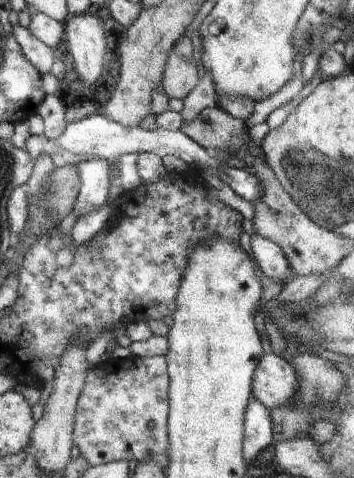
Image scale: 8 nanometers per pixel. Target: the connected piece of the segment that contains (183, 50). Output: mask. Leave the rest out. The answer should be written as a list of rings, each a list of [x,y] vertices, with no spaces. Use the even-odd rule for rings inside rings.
[[[183,35],[171,48],[161,85],[169,98],[183,99],[199,81],[191,39]]]

